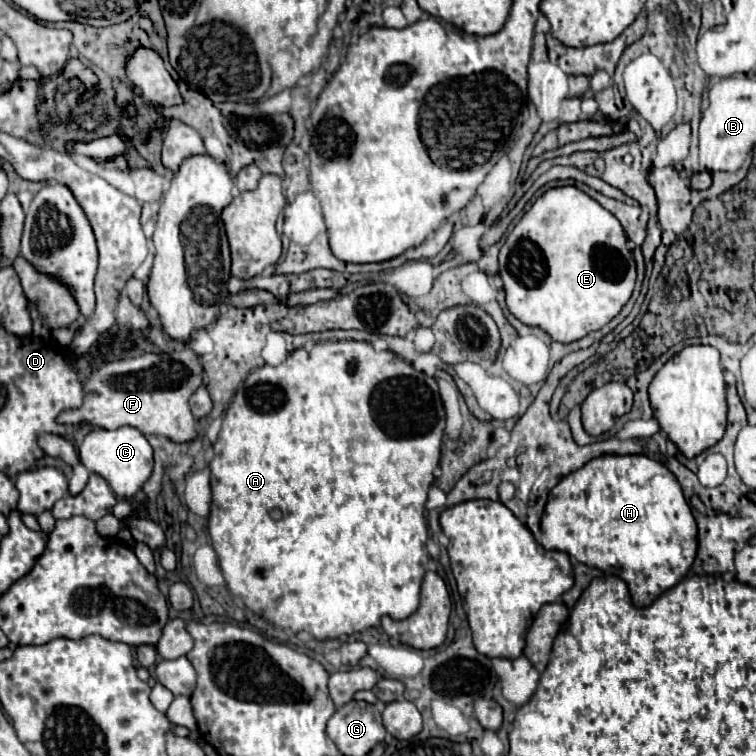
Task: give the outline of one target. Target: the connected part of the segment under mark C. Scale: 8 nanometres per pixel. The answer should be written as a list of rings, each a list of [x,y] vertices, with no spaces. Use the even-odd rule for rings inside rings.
[[[121,426],[117,430],[91,430],[79,446],[79,460],[89,472],[103,476],[119,498],[131,498],[153,472],[153,448],[133,426]]]

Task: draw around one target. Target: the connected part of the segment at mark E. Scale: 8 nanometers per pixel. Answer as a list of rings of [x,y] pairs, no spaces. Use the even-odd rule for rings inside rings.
[[[575,186],[551,188],[523,214],[499,252],[499,276],[503,280],[509,312],[527,326],[545,330],[553,340],[569,344],[611,322],[633,294],[635,260],[625,246],[627,238],[619,220],[599,202]]]

